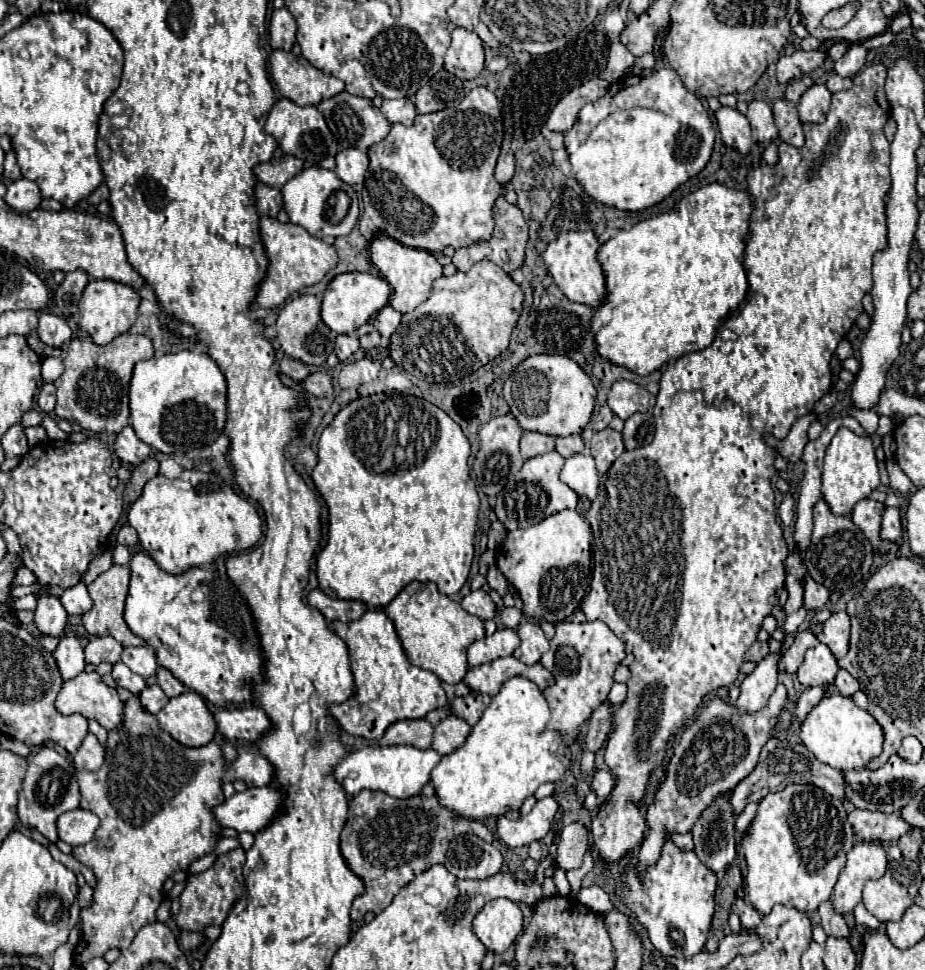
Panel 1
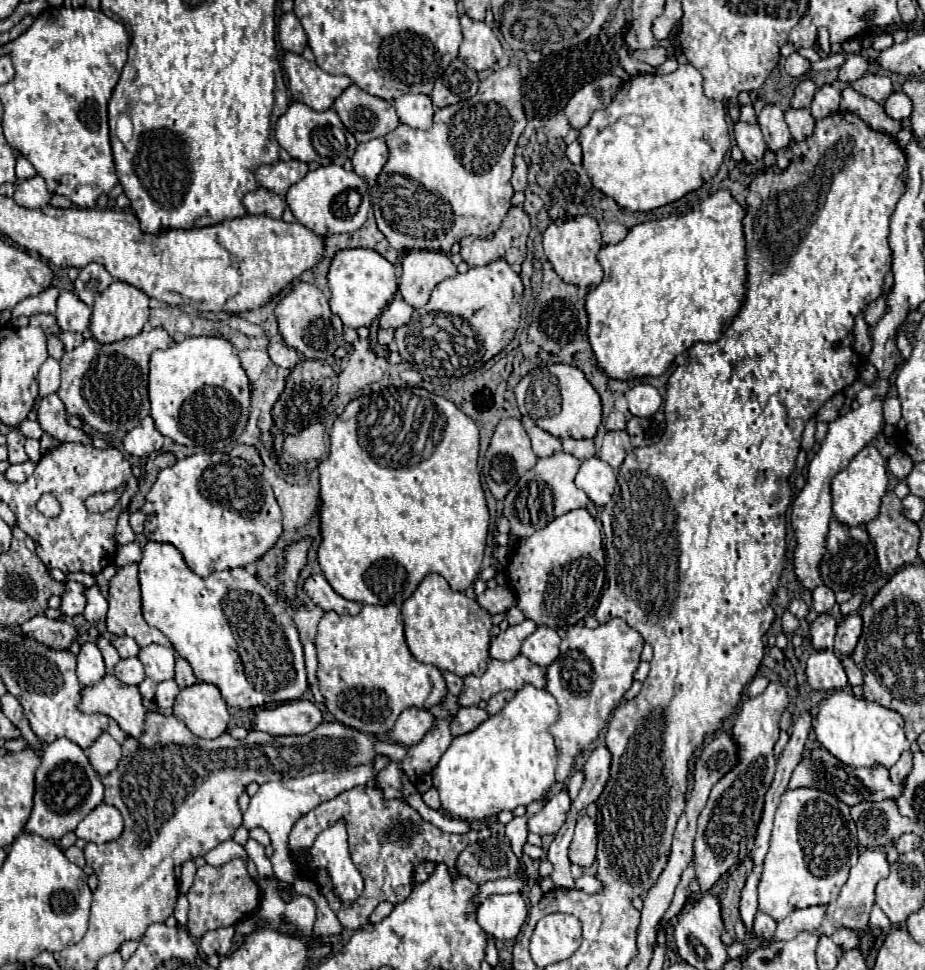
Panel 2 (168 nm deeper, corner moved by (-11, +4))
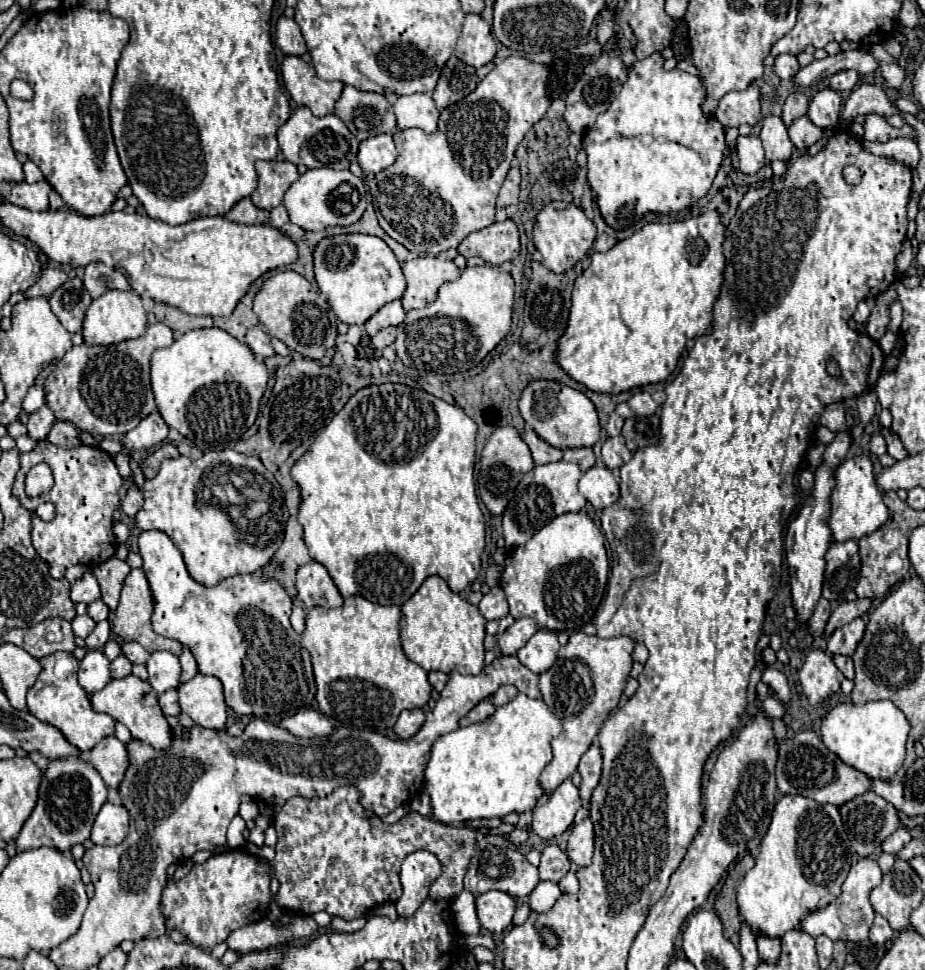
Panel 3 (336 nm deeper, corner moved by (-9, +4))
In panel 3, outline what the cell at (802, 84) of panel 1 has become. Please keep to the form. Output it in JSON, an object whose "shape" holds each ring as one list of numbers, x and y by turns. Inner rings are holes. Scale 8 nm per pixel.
{"shape":[[801,91,791,93,787,97,787,101,785,101,785,105,783,105,783,115,781,115,783,123,789,125,793,119,805,115,807,113,807,107,809,107,809,99,807,99,805,93,801,93]]}

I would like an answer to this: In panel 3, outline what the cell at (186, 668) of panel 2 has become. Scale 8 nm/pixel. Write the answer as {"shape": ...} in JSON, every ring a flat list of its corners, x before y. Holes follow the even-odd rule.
{"shape":[[183,649,183,653,179,655,179,663,181,663,181,683,187,683,189,679,193,679,199,673,193,653,189,649]]}

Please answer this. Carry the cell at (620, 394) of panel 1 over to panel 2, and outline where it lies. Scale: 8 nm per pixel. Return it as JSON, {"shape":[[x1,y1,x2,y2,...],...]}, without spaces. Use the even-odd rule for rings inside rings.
{"shape":[[637,383,625,393,625,399,629,401,629,411,635,417,651,417,663,403,659,391,649,383]]}

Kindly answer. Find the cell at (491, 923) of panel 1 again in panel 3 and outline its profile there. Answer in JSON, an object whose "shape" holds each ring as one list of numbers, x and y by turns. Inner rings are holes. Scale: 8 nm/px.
{"shape":[[487,891,477,897,477,915,481,921,481,927,489,933,497,935,509,929,515,915,515,899,511,895,505,895,503,891]]}

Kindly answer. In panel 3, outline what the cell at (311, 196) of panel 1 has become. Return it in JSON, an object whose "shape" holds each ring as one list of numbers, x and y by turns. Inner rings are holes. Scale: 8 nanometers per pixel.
{"shape":[[319,167,319,169,309,169,307,173,303,173,303,175,287,189,287,193,285,193,285,197,283,197,283,205,285,205,287,213,289,213,291,223,299,225,303,231,323,231,323,229,327,229,327,227,335,227,335,225,343,225,343,227,345,227,345,225,357,223,357,221,361,219,361,215,365,213,365,205,367,205,365,197,367,197,367,191,365,191,363,181,361,181,359,177,355,177,351,171,337,171,337,169,331,169,331,167],[341,183,349,183,349,185,355,187,355,189,359,191,359,195,361,195,359,205,357,205,351,213,347,213,347,215,339,213,339,211,331,205,331,193,333,193]]}

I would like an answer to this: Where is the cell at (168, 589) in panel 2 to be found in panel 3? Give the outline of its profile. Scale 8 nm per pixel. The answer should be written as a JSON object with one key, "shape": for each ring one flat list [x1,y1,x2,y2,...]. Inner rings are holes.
{"shape":[[143,531,139,535,139,553,143,557,143,571,153,593,153,615,151,615,153,631,161,637,177,639,183,647,187,647,195,655,199,673,213,675,223,683,225,703,235,713,257,717,281,715,313,705,315,687,311,677,307,677,303,669,301,637,293,631,289,623,291,599,275,579,263,579,257,573,253,573,223,579,213,587,199,585,187,573,181,551,161,531],[247,651,253,651,255,661,261,655,261,663,253,663,251,659,247,659]]}

